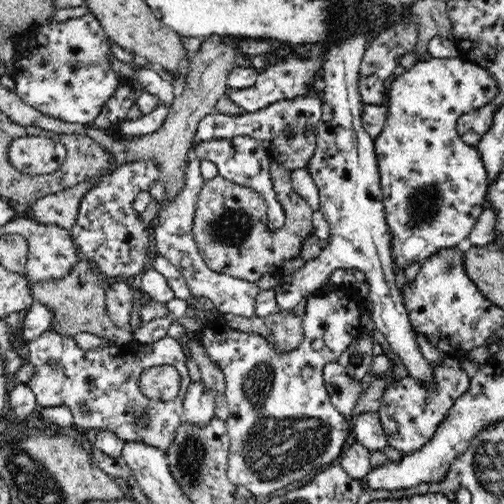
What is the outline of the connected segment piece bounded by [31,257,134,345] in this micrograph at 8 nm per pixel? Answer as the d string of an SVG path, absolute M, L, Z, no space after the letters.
M81 257L64 279L35 283L31 288L33 299L54 313L51 331L72 338L90 334L98 339L109 340L110 345L126 345L134 340L134 334L128 328L118 328L111 322L105 306L105 279L94 272L92 263L85 258Z

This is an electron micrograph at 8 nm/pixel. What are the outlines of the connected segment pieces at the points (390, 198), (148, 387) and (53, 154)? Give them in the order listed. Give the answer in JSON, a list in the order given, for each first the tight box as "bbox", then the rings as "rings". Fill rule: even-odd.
[{"bbox":[374,57,498,271],"rings":[[[434,57],[420,61],[410,70],[398,74],[387,90],[387,121],[378,138],[374,138],[374,150],[378,157],[395,269],[401,267],[405,271],[410,263],[423,263],[441,248],[466,245],[486,204],[489,185],[481,154],[475,146],[461,139],[457,133],[457,122],[463,114],[485,107],[497,92],[498,83],[486,69],[460,57]]]},{"bbox":[138,365,182,401],"rings":[[[156,365],[146,368],[138,378],[138,388],[148,399],[171,401],[178,396],[182,377],[175,366]]]},{"bbox":[8,136,67,175],"rings":[[[24,136],[9,143],[8,156],[16,169],[30,175],[41,175],[62,166],[67,150],[52,138]]]}]

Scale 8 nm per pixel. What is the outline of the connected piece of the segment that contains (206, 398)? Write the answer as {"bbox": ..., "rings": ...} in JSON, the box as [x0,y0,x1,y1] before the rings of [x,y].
{"bbox":[183,381,216,428],"rings":[[[191,381],[186,388],[183,402],[183,421],[190,425],[204,428],[215,418],[214,409],[216,402],[212,391],[202,382]]]}

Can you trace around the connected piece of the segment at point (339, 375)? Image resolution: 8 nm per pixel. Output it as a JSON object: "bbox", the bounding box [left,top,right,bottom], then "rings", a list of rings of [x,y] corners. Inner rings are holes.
{"bbox":[322,361,363,417],"rings":[[[339,361],[326,364],[322,376],[332,405],[344,417],[351,415],[363,393],[362,382],[350,377]]]}

